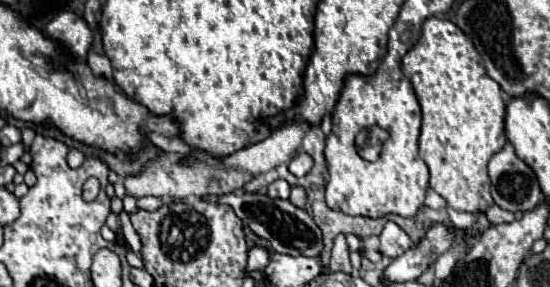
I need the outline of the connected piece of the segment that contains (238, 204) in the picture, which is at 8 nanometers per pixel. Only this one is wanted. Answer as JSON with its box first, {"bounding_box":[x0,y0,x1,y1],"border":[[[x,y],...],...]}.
{"bounding_box":[204,193,322,257],"border":[[[230,193],[230,195],[210,195],[204,199],[228,203],[234,213],[242,219],[242,223],[258,235],[262,241],[266,241],[268,247],[276,253],[284,255],[306,255],[306,257],[318,257],[322,253],[322,231],[318,231],[318,225],[314,223],[312,215],[306,209],[294,207],[290,201],[284,199],[272,199],[268,195],[256,195],[256,193]]]}

